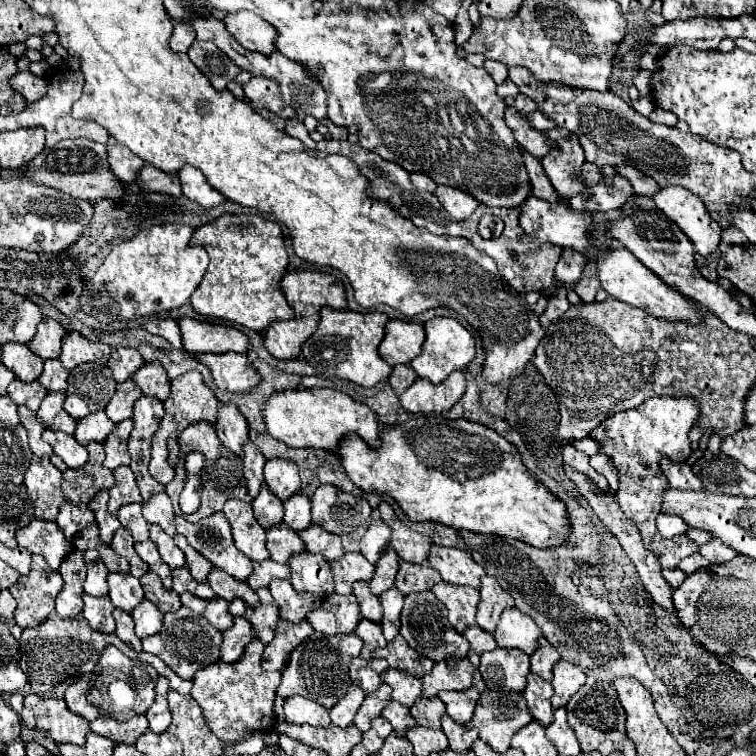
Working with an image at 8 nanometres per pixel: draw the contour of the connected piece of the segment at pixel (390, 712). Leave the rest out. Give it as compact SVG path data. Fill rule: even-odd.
M390 701L384 711L382 711L382 717L390 721L390 725L394 727L394 733L396 735L406 735L408 729L412 729L416 725L414 717L410 715L410 709L404 707L402 703L396 703L396 701Z

